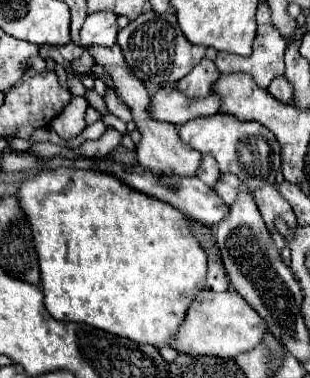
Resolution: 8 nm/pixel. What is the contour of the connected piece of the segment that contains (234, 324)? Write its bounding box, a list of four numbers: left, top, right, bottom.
[173,291,269,359]

